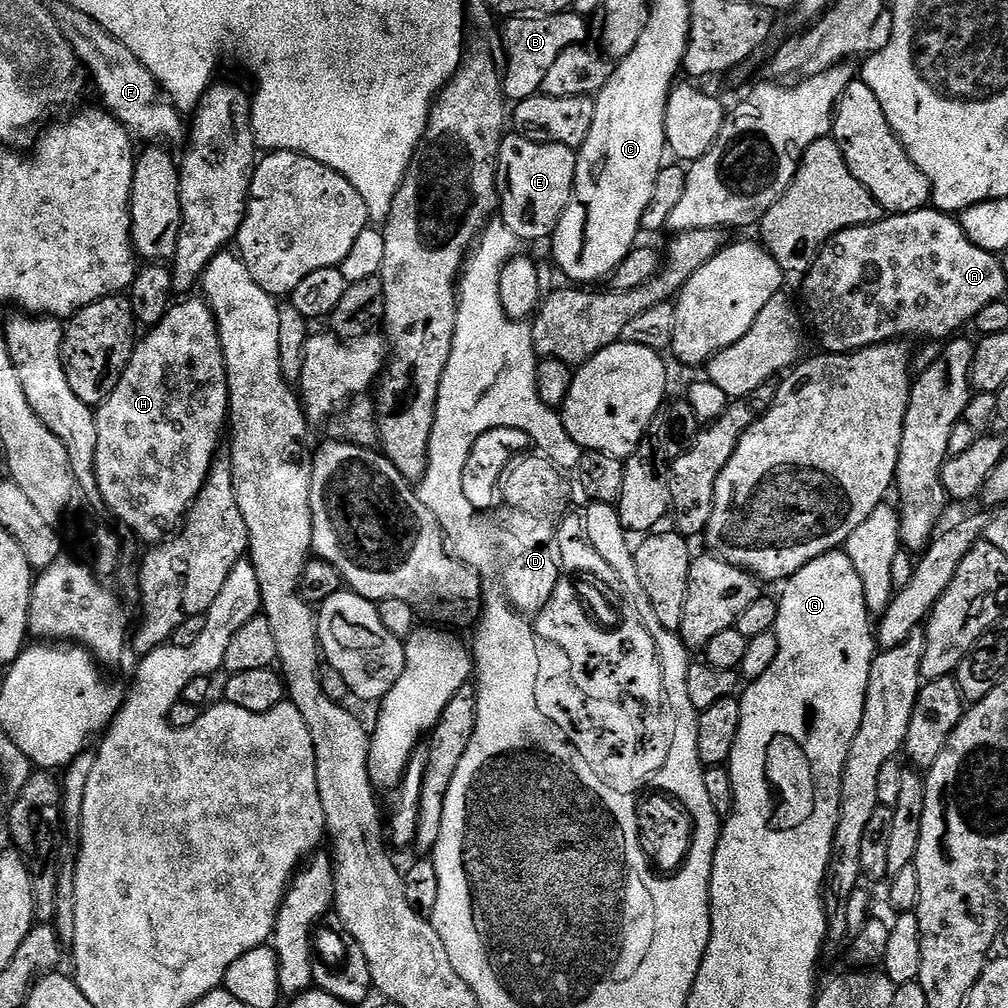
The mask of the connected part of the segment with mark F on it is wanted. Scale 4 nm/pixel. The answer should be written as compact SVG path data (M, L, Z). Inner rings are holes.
M67 2L52 4L50 8L61 34L74 50L77 61L88 67L90 75L96 79L96 88L104 99L103 107L123 124L137 141L155 142L160 146L183 145L186 140L186 120L179 108L162 98L162 89L156 79L142 66L142 62L118 38L114 38L90 14L82 14Z

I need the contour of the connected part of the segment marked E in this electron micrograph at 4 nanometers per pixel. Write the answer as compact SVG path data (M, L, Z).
M519 134L505 135L496 169L498 216L521 242L547 241L576 190L576 152L561 144L539 144Z

